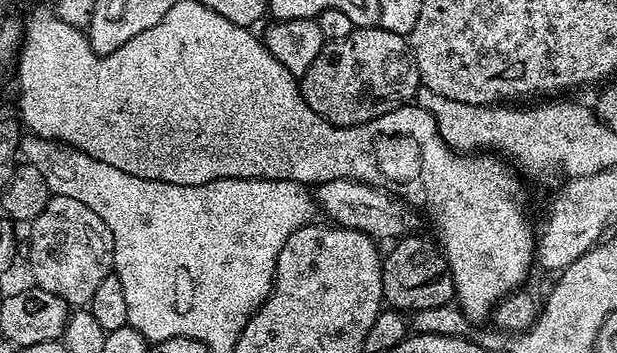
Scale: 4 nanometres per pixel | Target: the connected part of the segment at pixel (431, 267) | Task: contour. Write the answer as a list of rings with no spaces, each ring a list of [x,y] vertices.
[[[410,235],[400,238],[392,246],[396,247],[388,255],[386,252],[382,256],[381,281],[386,306],[404,313],[414,313],[452,302],[455,299],[455,286],[442,251],[430,238],[427,240],[419,235]]]

